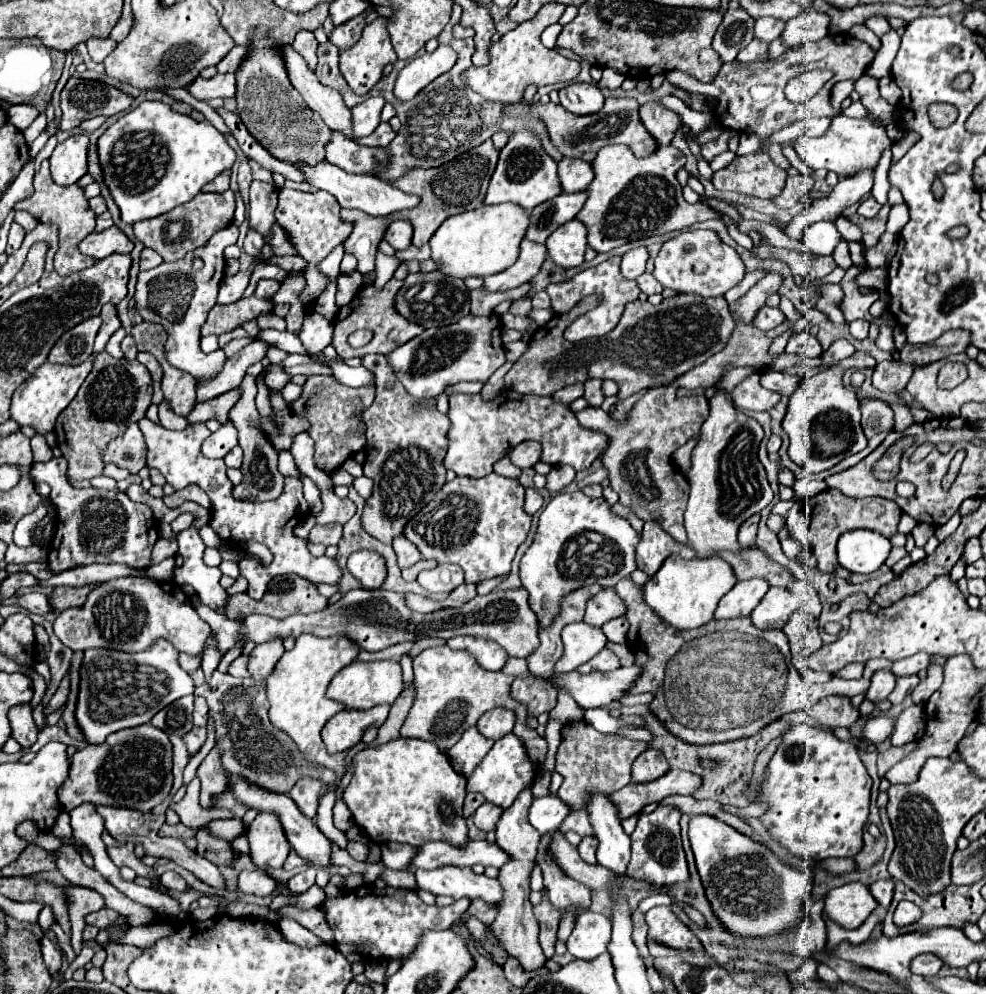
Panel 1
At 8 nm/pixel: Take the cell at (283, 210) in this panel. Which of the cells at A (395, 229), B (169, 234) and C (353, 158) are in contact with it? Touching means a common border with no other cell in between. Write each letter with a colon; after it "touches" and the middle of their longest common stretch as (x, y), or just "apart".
A: apart
B: apart
C: apart

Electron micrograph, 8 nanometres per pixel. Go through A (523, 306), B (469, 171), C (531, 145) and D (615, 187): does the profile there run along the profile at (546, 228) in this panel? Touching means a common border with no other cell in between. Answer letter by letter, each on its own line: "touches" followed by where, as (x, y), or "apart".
A: apart
B: apart
C: touches (546, 201)
D: touches (583, 204)

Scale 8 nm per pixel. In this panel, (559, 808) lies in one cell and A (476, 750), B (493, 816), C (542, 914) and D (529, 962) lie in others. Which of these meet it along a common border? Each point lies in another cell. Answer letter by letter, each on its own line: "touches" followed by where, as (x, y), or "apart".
A: apart
B: apart
C: apart
D: touches (528, 821)

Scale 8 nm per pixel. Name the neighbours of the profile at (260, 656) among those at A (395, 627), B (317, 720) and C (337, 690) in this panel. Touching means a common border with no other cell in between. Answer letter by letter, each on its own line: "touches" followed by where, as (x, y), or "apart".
A: touches (270, 639)
B: touches (274, 665)
C: apart

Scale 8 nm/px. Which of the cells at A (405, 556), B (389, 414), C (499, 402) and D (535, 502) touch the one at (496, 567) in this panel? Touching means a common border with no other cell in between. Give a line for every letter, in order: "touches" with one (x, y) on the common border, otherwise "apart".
A: touches (414, 544)
B: touches (423, 506)
C: touches (475, 478)
D: touches (523, 505)

